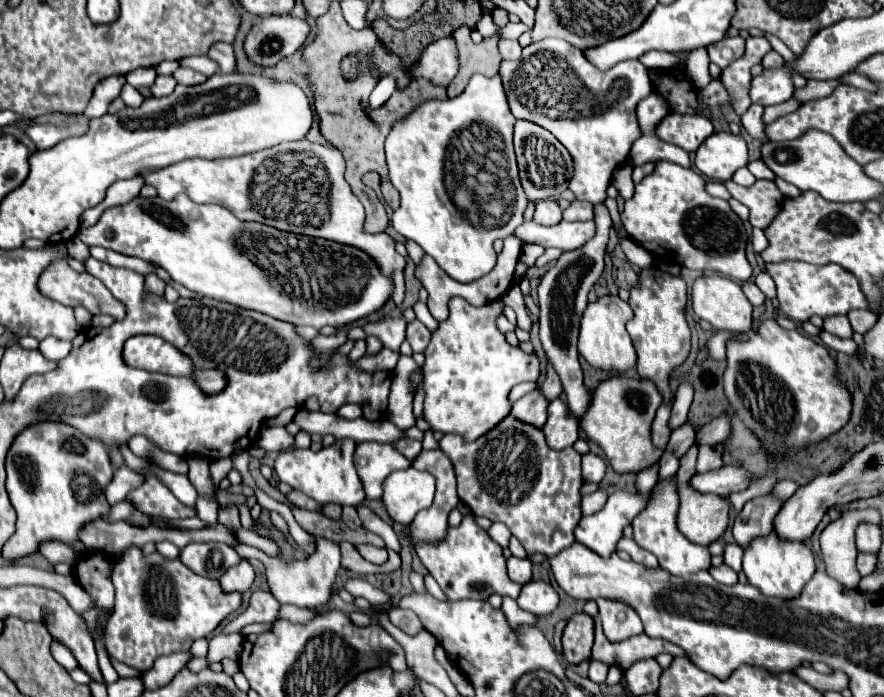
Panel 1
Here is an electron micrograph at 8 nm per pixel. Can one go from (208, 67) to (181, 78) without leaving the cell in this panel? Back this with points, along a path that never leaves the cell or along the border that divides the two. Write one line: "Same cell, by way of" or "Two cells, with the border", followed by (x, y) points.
Two cells, with the border (181, 66), (191, 68), (195, 72), (201, 72), (207, 78)

